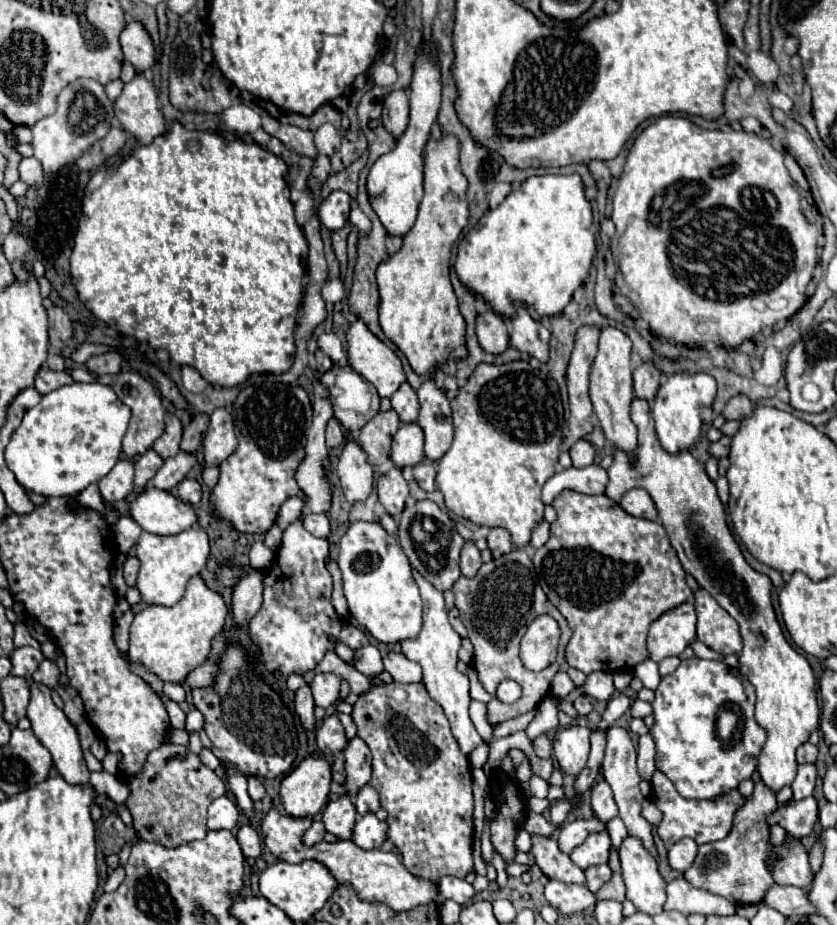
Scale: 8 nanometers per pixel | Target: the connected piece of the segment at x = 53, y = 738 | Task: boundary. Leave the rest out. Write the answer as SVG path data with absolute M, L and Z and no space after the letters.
M29 679L29 683L31 683L31 699L27 705L27 719L31 721L33 733L49 749L59 775L63 775L63 779L67 779L67 783L91 787L91 781L89 781L91 773L89 773L85 759L83 759L83 751L81 751L81 745L77 739L77 729L69 723L65 713L59 707L55 707L49 687L43 687L43 683L35 683L33 679Z

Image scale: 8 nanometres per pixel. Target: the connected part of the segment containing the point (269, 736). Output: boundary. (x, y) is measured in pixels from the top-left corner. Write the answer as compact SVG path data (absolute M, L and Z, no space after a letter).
M229 645L221 659L221 671L213 687L193 689L193 705L205 715L205 731L217 759L235 765L245 775L279 777L289 771L297 753L297 731L289 709L279 695L251 671L239 645Z

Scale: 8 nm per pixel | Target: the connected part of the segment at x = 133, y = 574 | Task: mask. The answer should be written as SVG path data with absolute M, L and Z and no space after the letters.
M129 555L127 561L125 561L125 565L123 565L123 575L125 575L125 581L127 581L129 587L135 585L135 581L137 581L137 571L139 571L139 559L133 557L133 555Z

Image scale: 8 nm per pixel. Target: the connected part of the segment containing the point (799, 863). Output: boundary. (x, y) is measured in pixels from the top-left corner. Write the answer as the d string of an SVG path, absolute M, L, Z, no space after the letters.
M793 839L793 843L787 843L783 847L775 849L781 859L773 863L773 879L777 885L795 885L795 887L807 887L811 885L811 869L807 851L801 845L799 839Z

